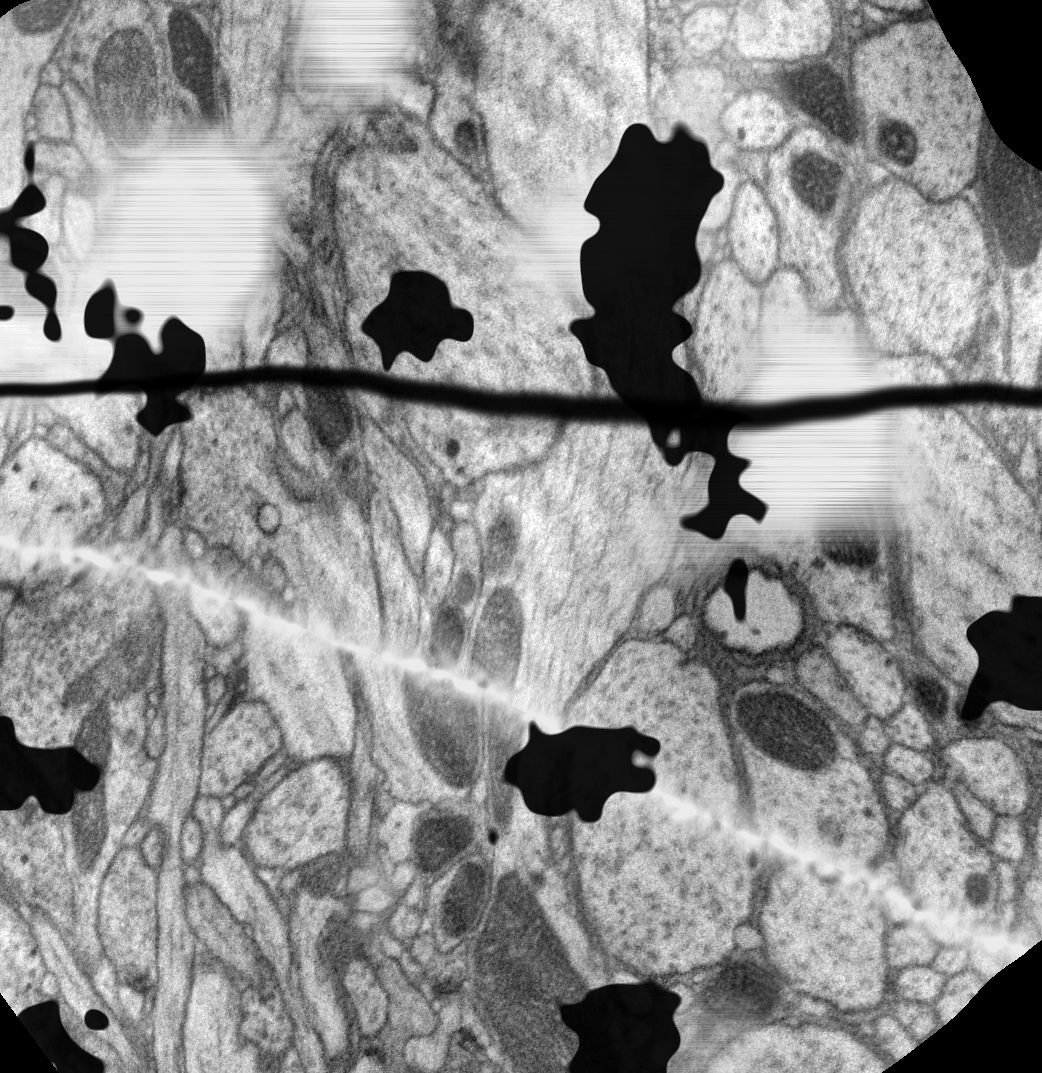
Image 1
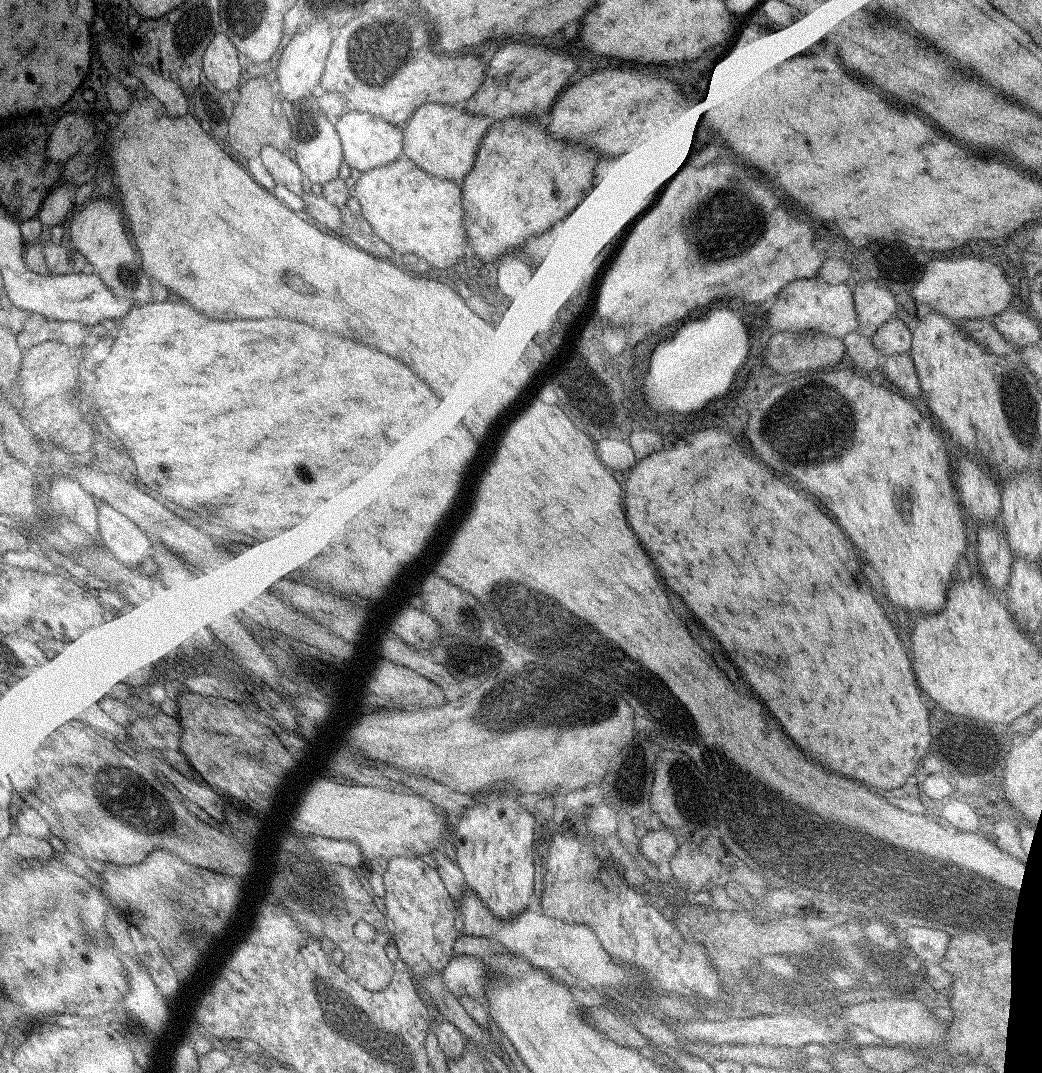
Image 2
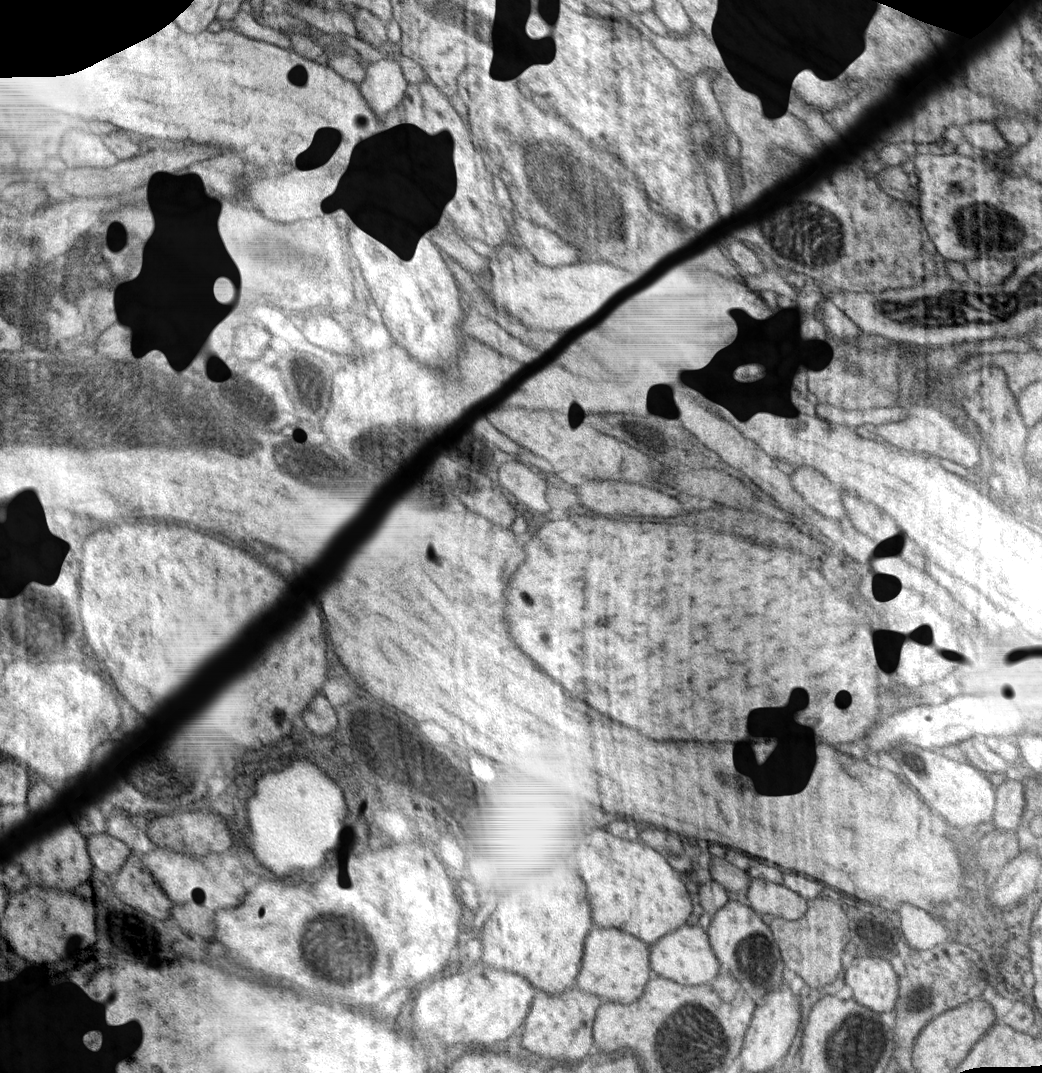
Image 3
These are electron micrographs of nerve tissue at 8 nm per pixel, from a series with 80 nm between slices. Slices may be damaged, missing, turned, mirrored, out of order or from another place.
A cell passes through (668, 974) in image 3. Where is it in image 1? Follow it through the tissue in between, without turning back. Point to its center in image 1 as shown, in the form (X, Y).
(754, 238)

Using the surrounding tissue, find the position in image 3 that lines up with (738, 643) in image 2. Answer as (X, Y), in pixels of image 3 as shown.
(269, 585)

